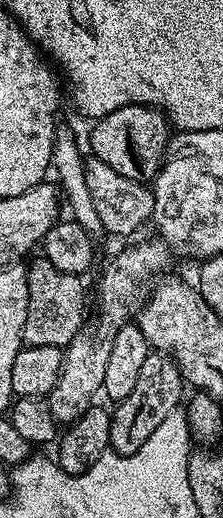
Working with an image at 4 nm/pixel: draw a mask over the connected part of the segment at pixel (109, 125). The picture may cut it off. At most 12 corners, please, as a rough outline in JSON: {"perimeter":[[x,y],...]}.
{"perimeter":[[152,106],[116,108],[90,130],[97,161],[145,183],[172,137]]}

